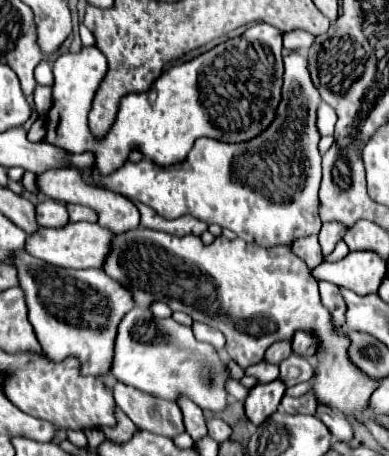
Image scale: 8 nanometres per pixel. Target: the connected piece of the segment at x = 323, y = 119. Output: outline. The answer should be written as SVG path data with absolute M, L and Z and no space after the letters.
M321 102L319 110L317 110L317 130L321 132L321 136L331 136L333 134L335 120L337 120L335 110L329 104Z

